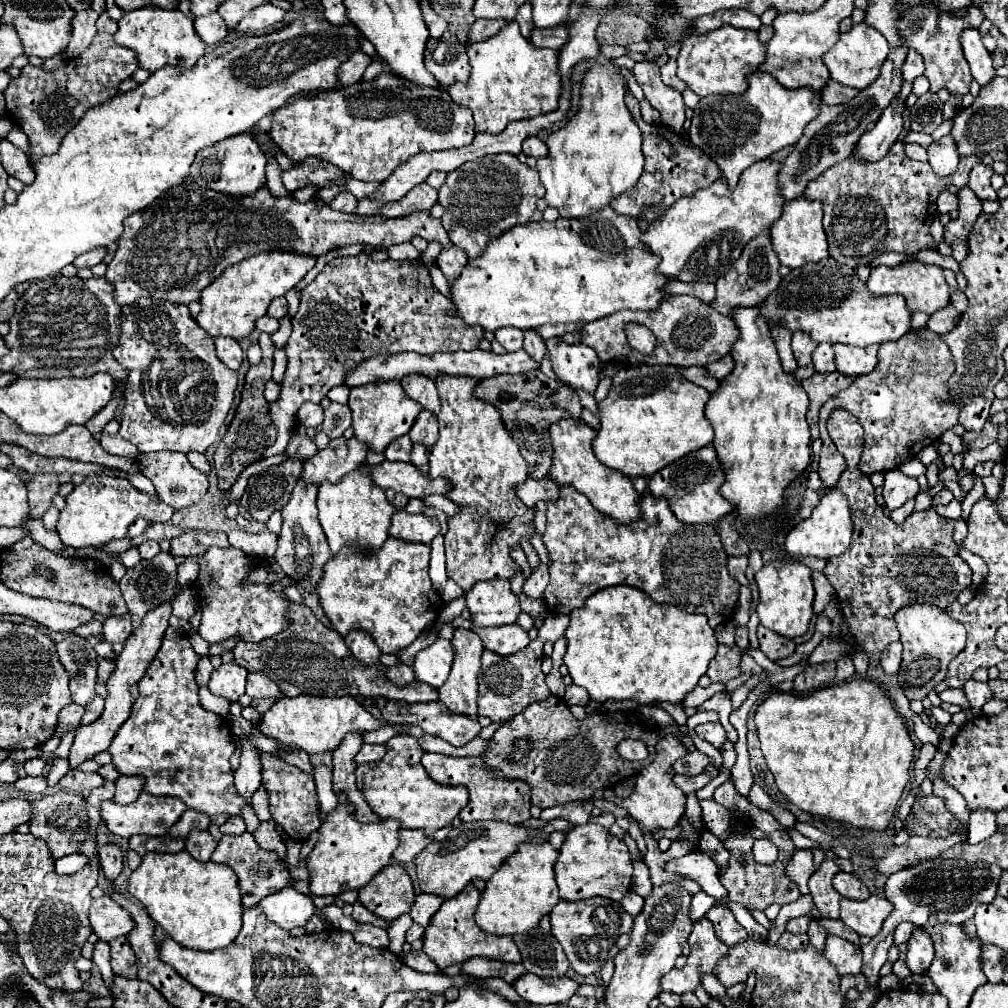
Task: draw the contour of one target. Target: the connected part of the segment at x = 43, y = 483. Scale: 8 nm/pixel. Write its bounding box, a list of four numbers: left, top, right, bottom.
[25,474,59,520]

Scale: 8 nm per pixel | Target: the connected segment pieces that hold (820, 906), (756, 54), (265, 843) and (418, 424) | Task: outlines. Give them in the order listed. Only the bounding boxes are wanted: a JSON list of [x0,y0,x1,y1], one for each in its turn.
[[809,860,841,920],[677,26,765,96],[255,820,287,866],[409,410,439,448]]

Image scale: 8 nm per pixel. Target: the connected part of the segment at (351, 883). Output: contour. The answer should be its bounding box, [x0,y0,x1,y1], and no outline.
[307,800,399,896]

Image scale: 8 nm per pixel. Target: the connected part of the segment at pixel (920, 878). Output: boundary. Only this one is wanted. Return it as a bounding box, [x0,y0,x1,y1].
[861,860,1001,984]

